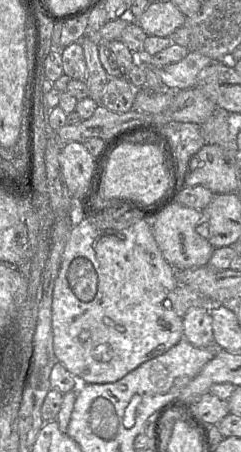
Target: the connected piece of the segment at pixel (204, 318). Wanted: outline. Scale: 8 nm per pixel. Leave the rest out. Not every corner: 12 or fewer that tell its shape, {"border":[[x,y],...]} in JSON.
{"border":[[209,307],[183,317],[184,338],[193,346],[214,346]]}

